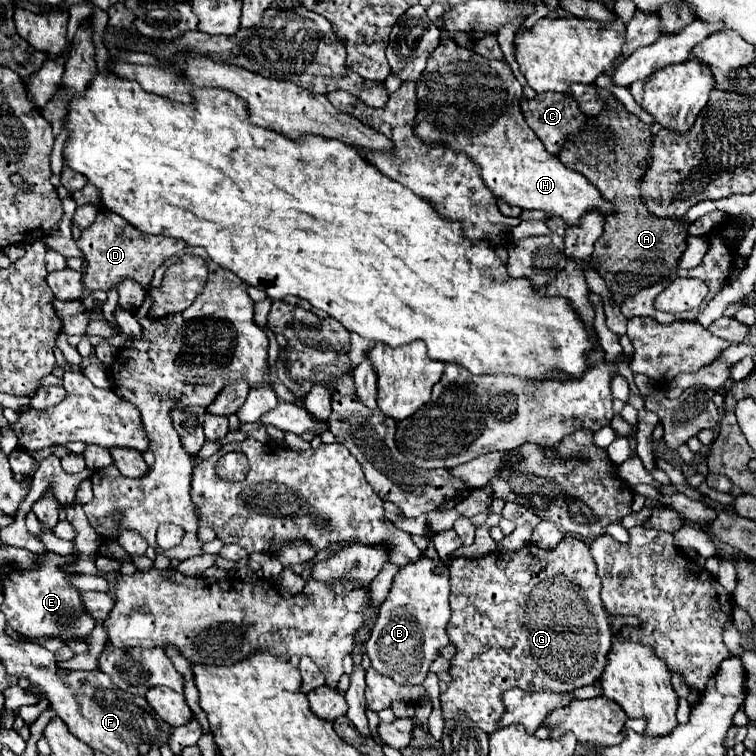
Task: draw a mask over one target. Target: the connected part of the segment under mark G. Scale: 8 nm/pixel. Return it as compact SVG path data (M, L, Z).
M565 535L563 541L559 541L559 545L555 549L541 549L537 545L525 545L523 549L519 551L493 551L485 557L479 557L479 559L467 559L467 557L455 557L449 561L449 573L451 573L451 619L449 619L449 625L447 625L447 635L449 635L449 641L451 645L455 647L455 657L449 661L449 675L451 675L451 681L447 683L447 691L441 693L441 709L443 709L443 719L453 719L457 715L465 715L467 719L471 719L477 727L481 727L485 733L493 733L497 731L497 719L501 715L503 709L495 709L497 703L501 705L501 693L507 691L507 689L513 689L513 687L519 687L519 689L525 689L525 691L553 691L553 693L569 693L577 687L583 687L583 685L591 685L595 683L605 665L607 665L607 655L611 651L611 639L613 639L613 633L611 633L611 623L607 619L607 611L601 603L601 579L597 575L597 565L589 553L589 545L571 537L571 535Z

